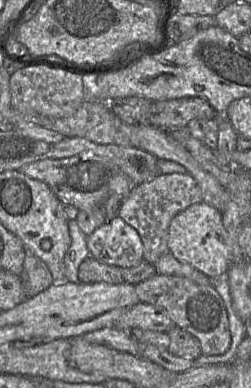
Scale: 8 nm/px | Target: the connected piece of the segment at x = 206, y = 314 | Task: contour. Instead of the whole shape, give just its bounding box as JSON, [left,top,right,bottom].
[134,273,231,355]

